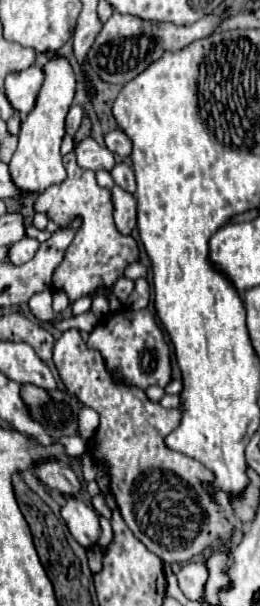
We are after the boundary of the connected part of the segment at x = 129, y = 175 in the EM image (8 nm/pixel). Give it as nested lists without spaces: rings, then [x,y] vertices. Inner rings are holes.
[[[117,162],[117,166],[111,170],[111,176],[113,176],[113,180],[115,180],[115,184],[119,188],[123,188],[129,194],[135,194],[135,190],[137,190],[135,174],[133,174],[133,170],[125,162]]]

